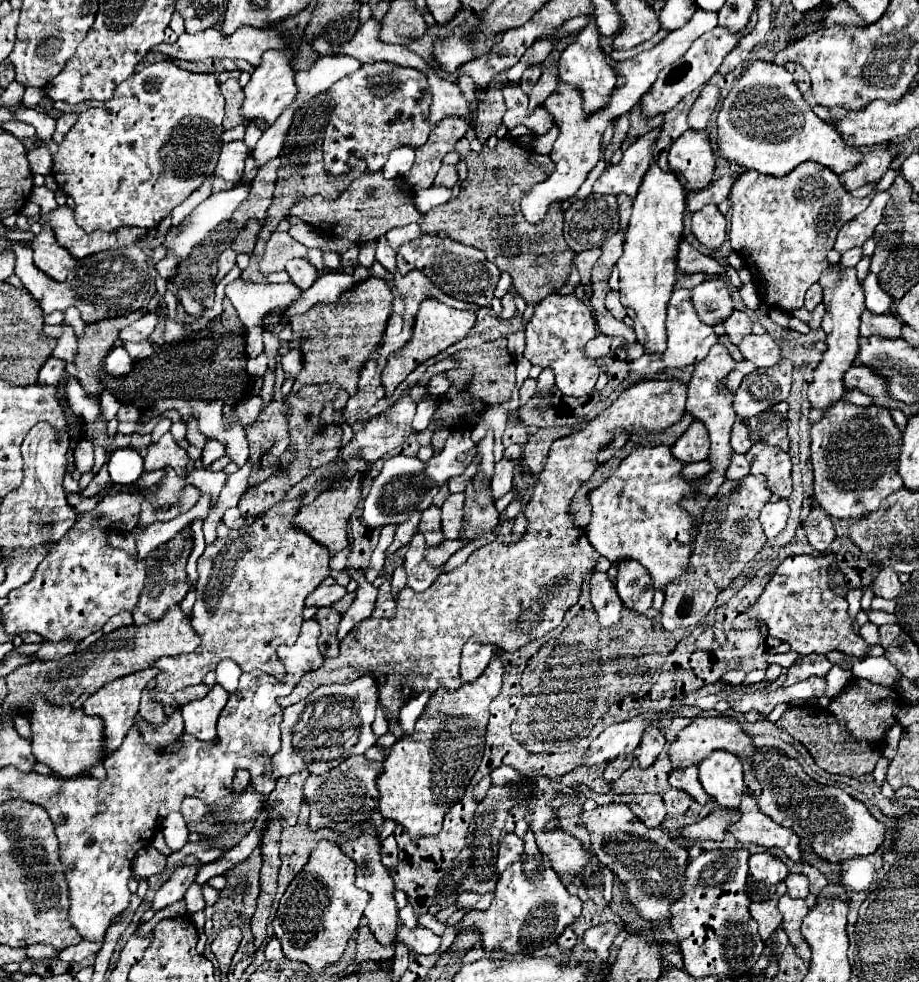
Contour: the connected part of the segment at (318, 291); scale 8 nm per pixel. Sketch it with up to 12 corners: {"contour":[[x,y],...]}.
{"contour":[[321,273],[317,283],[285,311],[301,315],[335,303],[355,281],[349,273]]}

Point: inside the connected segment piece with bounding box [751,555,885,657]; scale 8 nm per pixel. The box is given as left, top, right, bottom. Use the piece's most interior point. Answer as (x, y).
(798, 605)

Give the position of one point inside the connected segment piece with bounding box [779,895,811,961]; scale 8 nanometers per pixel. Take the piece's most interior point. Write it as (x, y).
(793, 910)

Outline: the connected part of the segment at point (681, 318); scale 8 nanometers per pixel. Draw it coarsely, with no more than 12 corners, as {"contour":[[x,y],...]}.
{"contour":[[691,289],[673,291],[667,351],[631,361],[631,375],[695,365],[717,343]]}

